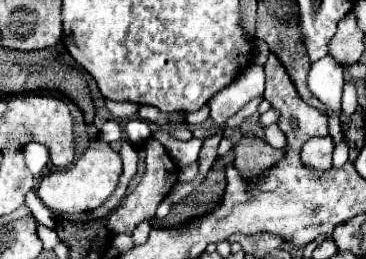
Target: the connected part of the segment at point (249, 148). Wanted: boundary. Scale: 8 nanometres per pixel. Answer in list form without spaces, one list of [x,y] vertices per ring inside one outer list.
[[[240,135],[238,143],[234,145],[234,165],[242,173],[244,179],[250,179],[254,175],[260,175],[260,171],[272,167],[272,163],[278,163],[284,153],[280,149],[270,147],[262,137],[258,135]]]

